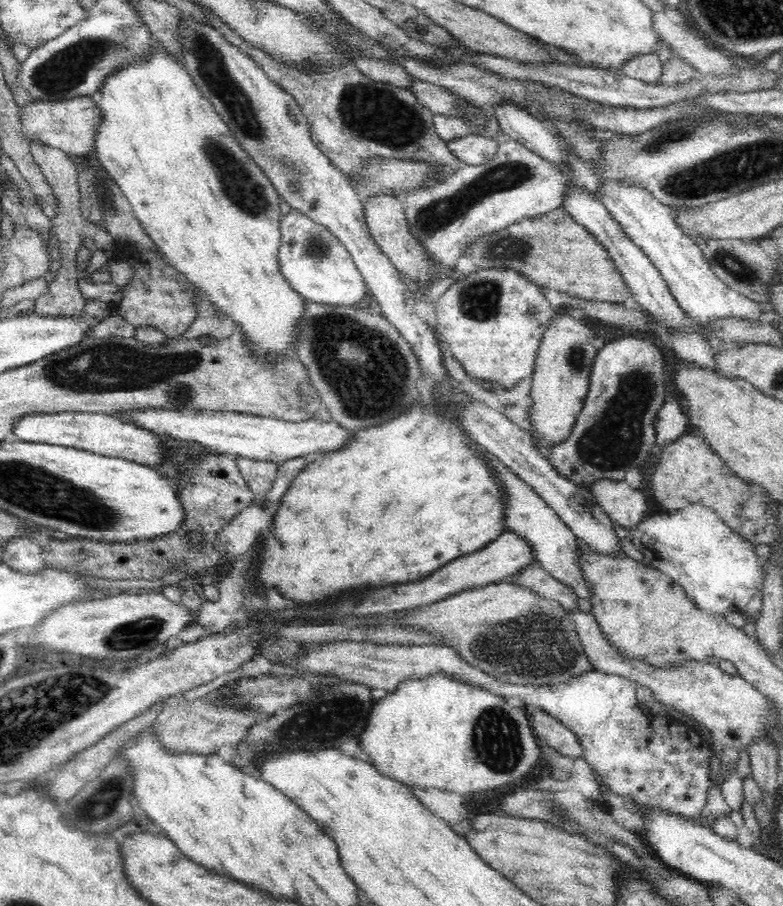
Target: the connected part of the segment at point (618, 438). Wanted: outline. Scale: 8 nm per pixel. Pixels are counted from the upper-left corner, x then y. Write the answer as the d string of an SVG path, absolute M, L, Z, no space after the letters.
M637 332L608 342L597 352L592 364L589 391L582 410L577 416L570 436L551 448L548 462L562 475L578 486L591 487L601 479L620 481L626 471L638 468L654 446L654 432L657 414L664 404L665 394L669 389L664 370L666 348L654 337Z

